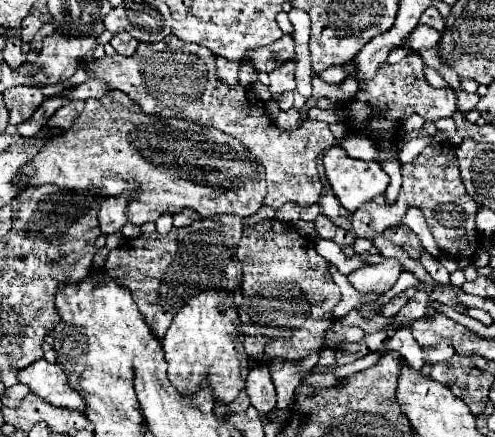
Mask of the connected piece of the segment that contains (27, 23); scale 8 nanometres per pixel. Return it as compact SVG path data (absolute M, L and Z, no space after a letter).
M34 14L26 16L26 18L24 18L24 22L22 22L20 40L22 40L22 42L26 42L26 44L30 44L30 42L32 42L32 38L34 38L34 34L36 34L40 28L42 28L42 20L40 20L38 16L34 16Z

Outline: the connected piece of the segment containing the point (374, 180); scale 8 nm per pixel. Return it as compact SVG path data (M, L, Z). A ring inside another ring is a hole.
M332 146L324 154L324 170L326 170L326 178L328 178L336 198L348 212L356 212L364 202L370 202L376 196L384 194L390 184L390 176L382 170L382 166L378 162L364 162L364 160L348 158L340 146Z

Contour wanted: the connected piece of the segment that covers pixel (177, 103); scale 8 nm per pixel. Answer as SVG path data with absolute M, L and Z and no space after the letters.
M170 34L162 42L156 42L156 44L142 42L140 46L142 50L138 50L130 58L124 58L118 54L102 56L102 58L86 58L80 62L80 66L84 66L90 78L98 78L106 82L108 88L128 94L132 102L136 102L146 114L154 114L162 118L184 118L188 122L196 122L202 126L214 126L226 134L236 136L258 158L258 162L266 170L266 182L268 182L268 194L264 198L266 206L280 208L286 202L296 202L300 206L312 206L318 202L322 194L322 184L320 184L320 176L316 170L316 158L336 142L328 124L318 122L318 120L306 120L296 130L276 128L274 122L266 118L264 102L254 92L254 86L258 84L258 72L246 60L240 62L238 86L226 86L220 82L220 76L216 74L216 54L212 54L208 48L202 48L200 44L186 44L178 40L174 34Z

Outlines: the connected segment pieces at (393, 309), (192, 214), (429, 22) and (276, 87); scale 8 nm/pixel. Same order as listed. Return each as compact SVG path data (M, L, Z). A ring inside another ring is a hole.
M402 292L402 294L398 294L392 302L388 302L386 306L382 306L382 310L380 310L380 314L382 316L386 316L386 318L390 318L390 316L396 316L396 312L404 306L408 302L408 296L406 296L406 292Z
M180 210L180 214L174 214L174 226L180 228L180 226L190 226L194 220L200 218L200 214L196 214L196 210Z
M428 8L422 16L420 16L420 24L426 24L426 26L432 26L436 28L438 32L444 30L444 18L438 14L436 8Z
M288 60L280 68L270 72L270 92L272 92L272 98L278 98L280 94L296 88L294 68L296 68L296 62Z

